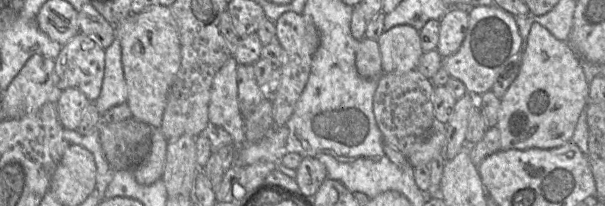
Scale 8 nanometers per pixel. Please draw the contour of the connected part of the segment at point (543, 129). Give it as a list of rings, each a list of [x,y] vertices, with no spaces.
[[[534,23],[519,74],[501,98],[496,125],[500,131],[501,150],[553,149],[572,141],[579,116],[589,102],[589,88],[580,57],[569,42],[558,40],[541,24]]]

